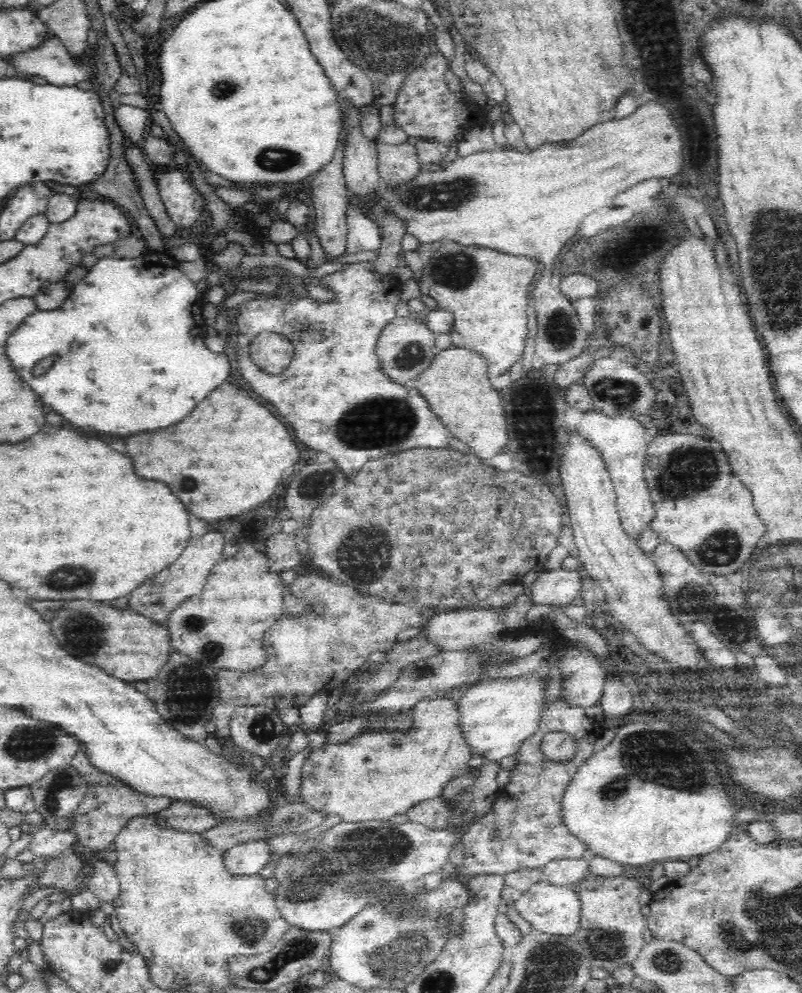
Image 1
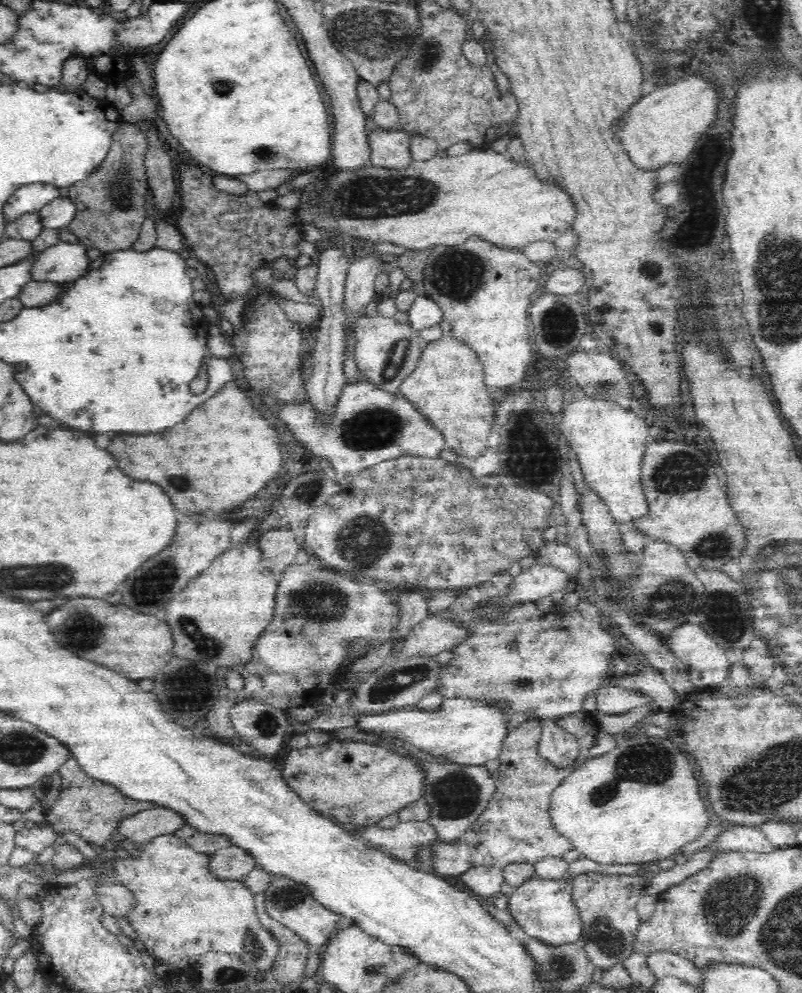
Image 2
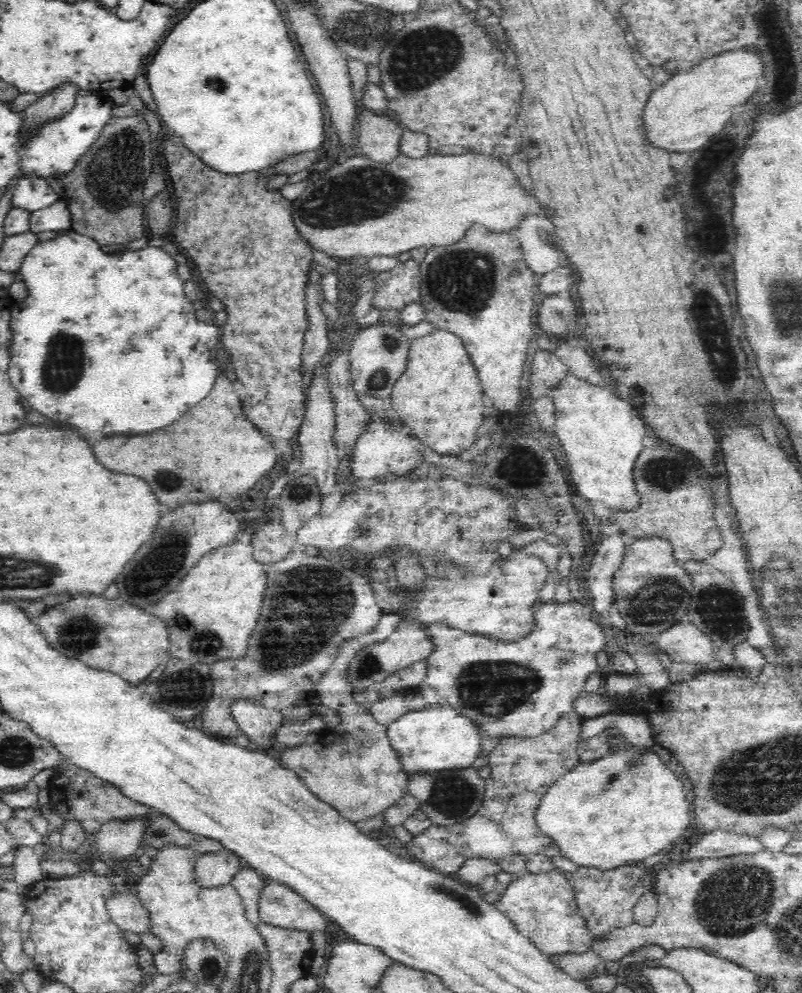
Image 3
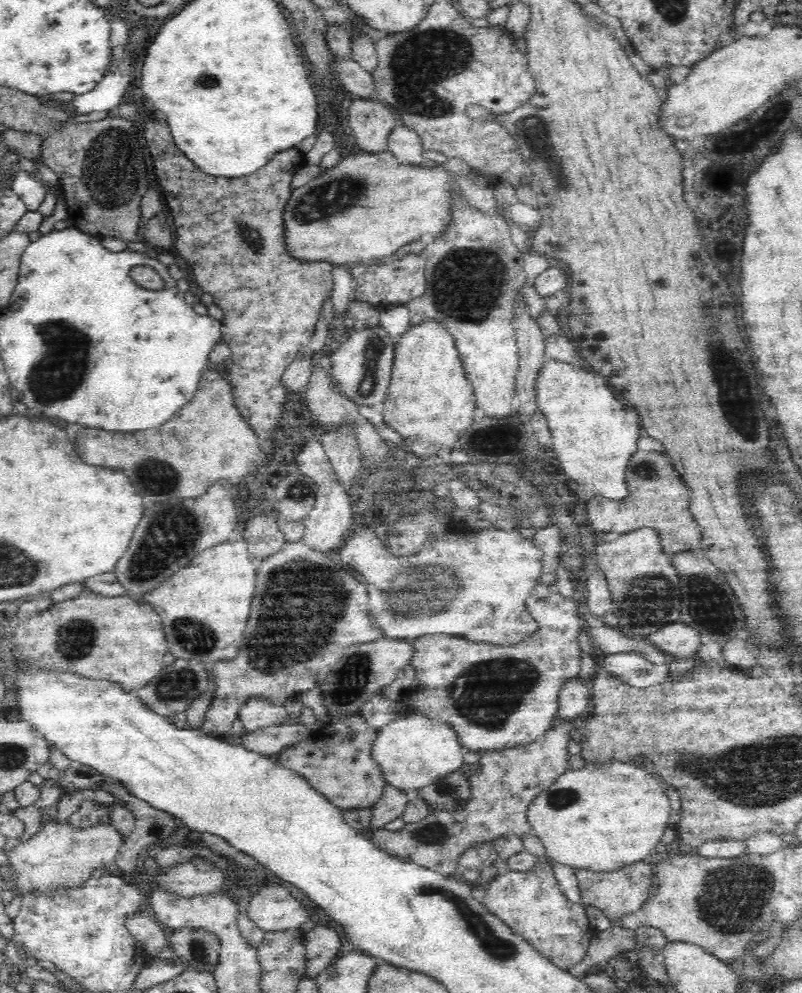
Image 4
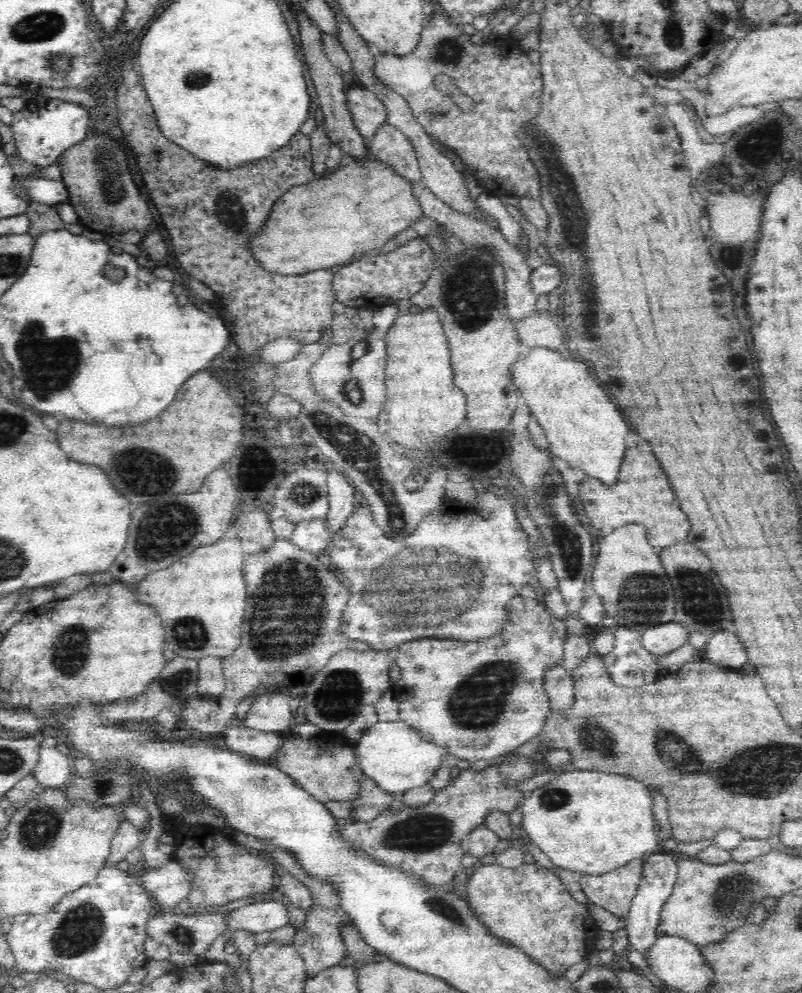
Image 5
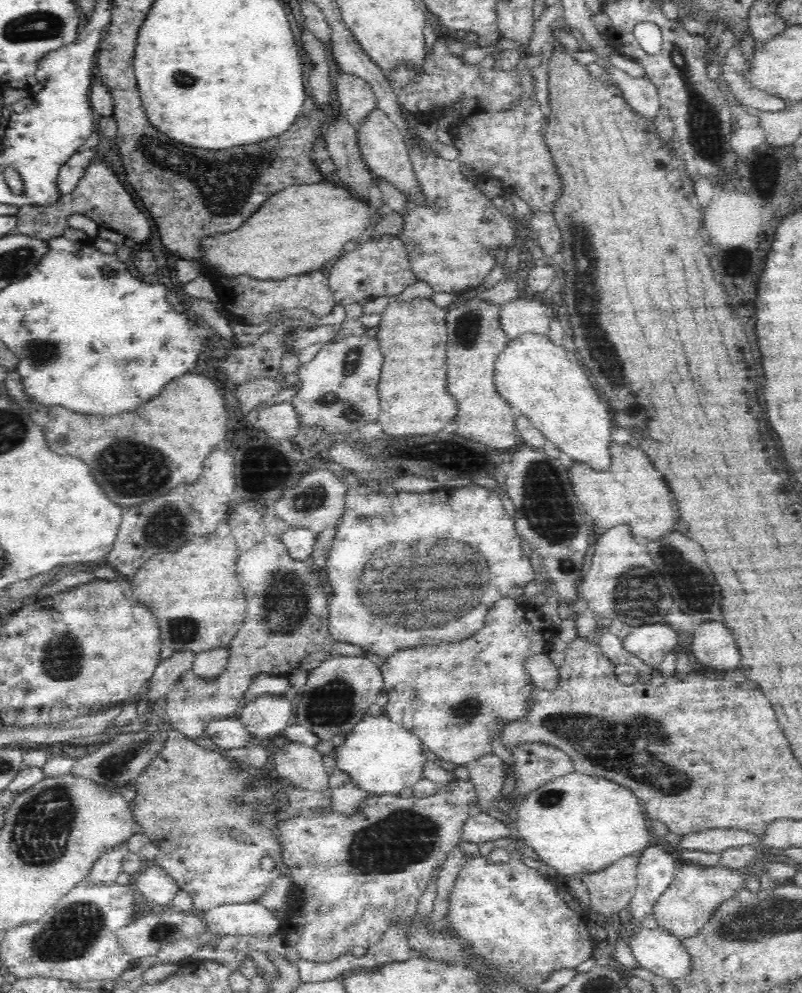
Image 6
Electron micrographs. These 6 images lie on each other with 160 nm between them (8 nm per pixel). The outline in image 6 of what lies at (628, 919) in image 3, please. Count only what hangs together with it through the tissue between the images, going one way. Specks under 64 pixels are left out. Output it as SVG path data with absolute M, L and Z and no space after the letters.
M638 854L624 855L610 866L581 876L590 893L590 910L611 918L628 908L637 887Z

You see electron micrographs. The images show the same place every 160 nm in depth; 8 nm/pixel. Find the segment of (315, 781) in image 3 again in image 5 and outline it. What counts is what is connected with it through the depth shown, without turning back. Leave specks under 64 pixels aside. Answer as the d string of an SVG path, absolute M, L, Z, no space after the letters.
M325 734L316 740L300 740L295 736L284 735L273 757L277 768L318 802L348 801L357 793L359 779L364 777L361 770L353 766L353 748L354 746L345 746L339 734Z

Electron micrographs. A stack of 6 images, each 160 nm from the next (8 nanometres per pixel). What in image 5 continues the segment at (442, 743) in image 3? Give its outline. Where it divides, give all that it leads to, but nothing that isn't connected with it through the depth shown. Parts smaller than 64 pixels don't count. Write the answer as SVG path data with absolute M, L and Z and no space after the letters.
M375 722L369 726L360 736L353 748L353 766L361 770L364 777L390 794L404 794L407 790L428 783L436 769L441 765L442 759L446 756L445 748L435 746L431 742L426 742L413 728L405 722Z

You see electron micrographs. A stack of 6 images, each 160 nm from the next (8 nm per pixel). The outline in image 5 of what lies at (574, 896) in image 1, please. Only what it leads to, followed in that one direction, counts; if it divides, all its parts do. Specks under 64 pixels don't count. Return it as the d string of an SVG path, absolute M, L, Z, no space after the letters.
M524 862L518 868L480 863L467 879L462 896L490 936L518 948L532 965L542 967L548 975L563 977L568 968L587 959L588 940L594 938L594 932L588 930L591 926L587 926L591 914L570 895L554 871L536 863Z

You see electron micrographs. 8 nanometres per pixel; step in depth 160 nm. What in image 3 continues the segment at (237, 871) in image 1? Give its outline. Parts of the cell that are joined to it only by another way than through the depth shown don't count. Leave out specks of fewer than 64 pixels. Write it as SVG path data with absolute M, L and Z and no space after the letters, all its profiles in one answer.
M225 848L216 853L198 854L191 878L199 888L224 886L231 882L241 867L239 859L236 853Z

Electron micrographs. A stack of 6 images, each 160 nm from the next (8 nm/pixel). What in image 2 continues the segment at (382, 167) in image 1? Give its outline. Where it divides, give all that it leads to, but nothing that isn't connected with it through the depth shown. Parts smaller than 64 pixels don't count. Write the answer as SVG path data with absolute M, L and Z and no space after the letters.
M374 128L367 134L372 165L403 169L412 160L409 146L411 133L402 129Z

